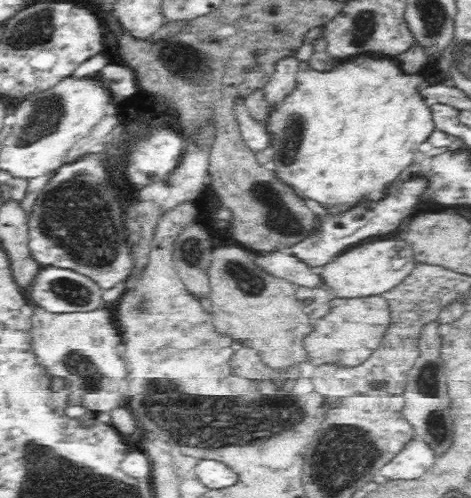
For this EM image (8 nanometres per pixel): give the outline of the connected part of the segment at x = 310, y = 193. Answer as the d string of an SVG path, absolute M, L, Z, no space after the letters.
M316 26L304 34L300 44L302 48L300 48L300 50L295 50L298 51L298 54L293 54L300 62L297 72L296 88L292 91L289 98L283 102L282 106L276 107L268 112L269 118L267 120L266 129L271 136L269 152L271 160L269 167L272 170L272 175L278 180L278 184L282 184L285 188L288 188L288 190L292 190L292 194L295 198L300 198L302 201L314 200L314 202L318 202L320 206L324 206L326 210L338 208L338 206L350 210L350 208L362 206L362 204L366 204L366 202L380 202L380 200L384 200L390 182L394 182L394 180L400 176L400 172L404 172L404 170L412 164L412 158L414 158L414 154L418 151L418 146L427 140L427 136L434 131L435 128L432 122L432 113L430 113L429 104L424 102L424 99L418 94L417 89L420 82L422 82L420 86L425 85L425 75L423 75L422 78L420 78L420 75L404 76L398 64L390 64L390 60L374 60L374 70L372 70L372 64L370 64L370 62L366 62L366 64L358 64L358 62L354 62L354 64L344 64L344 62L342 62L342 64L340 64L340 62L338 62L333 70L328 71L317 71L312 69L306 62L310 60L310 56L312 56L312 53L315 51L316 40L324 39L324 30L322 26Z

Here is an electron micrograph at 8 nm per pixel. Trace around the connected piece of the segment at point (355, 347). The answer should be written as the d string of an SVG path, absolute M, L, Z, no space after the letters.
M382 296L332 300L330 314L316 322L316 332L308 336L308 344L304 348L314 356L314 364L340 360L346 366L356 366L380 346L390 323L389 302Z

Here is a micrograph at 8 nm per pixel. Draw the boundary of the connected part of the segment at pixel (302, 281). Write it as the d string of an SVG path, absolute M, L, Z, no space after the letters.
M288 251L255 254L252 261L256 267L260 267L260 270L277 279L288 280L289 283L310 286L310 288L320 284L320 278L313 269L304 265L294 255L288 254Z

